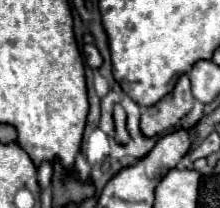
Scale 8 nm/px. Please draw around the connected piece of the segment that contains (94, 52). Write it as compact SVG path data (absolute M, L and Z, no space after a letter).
M85 44L85 46L83 46L83 56L85 56L85 60L87 60L87 64L89 64L91 68L99 68L101 62L103 62L99 50L97 50L93 44Z

